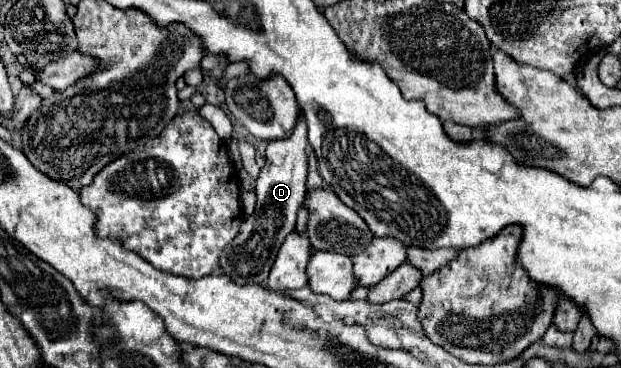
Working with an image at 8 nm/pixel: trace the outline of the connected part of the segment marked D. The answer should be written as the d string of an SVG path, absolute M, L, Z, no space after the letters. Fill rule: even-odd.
M300 115L300 121L296 121L296 129L292 131L292 137L270 141L266 147L266 165L260 169L258 181L256 181L256 209L252 217L246 217L240 225L240 233L222 251L220 265L224 273L240 283L264 283L270 267L276 259L276 253L280 245L284 243L286 235L290 235L296 227L296 213L306 197L306 169L308 169L308 155L306 155L306 121L304 115Z

